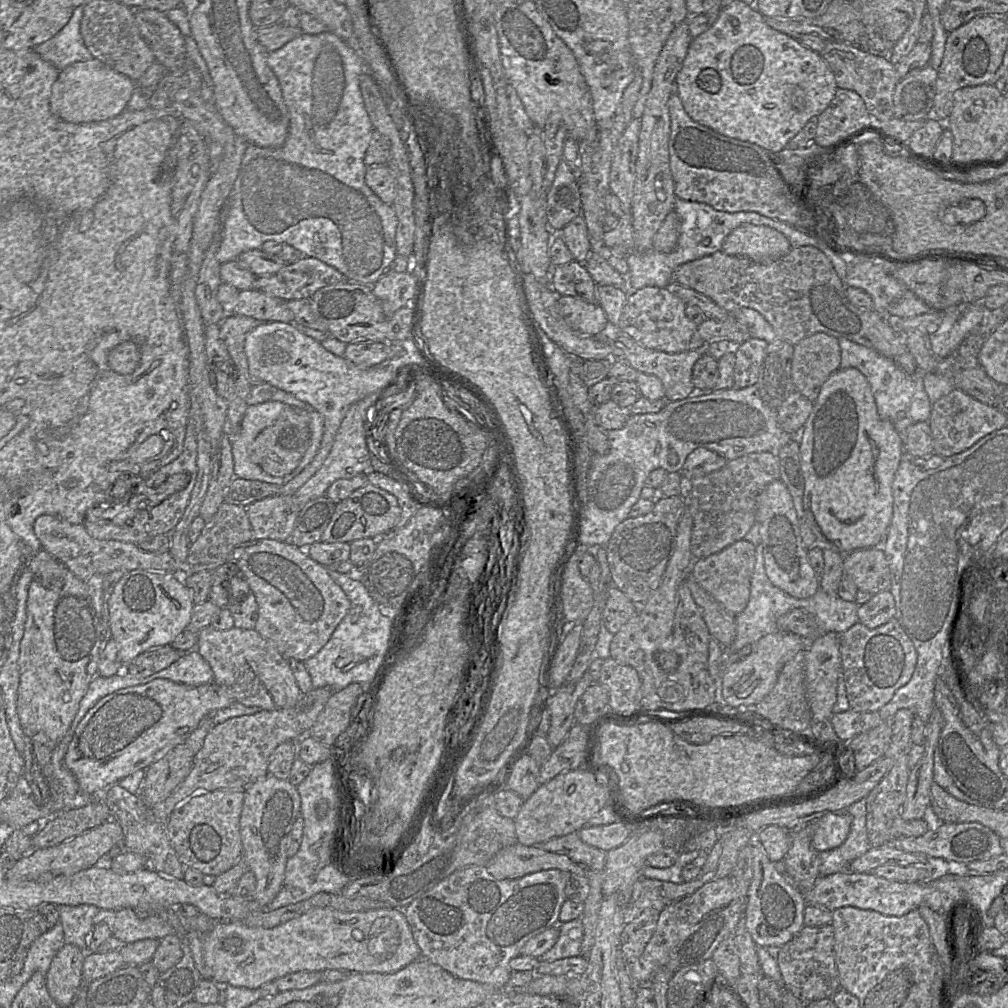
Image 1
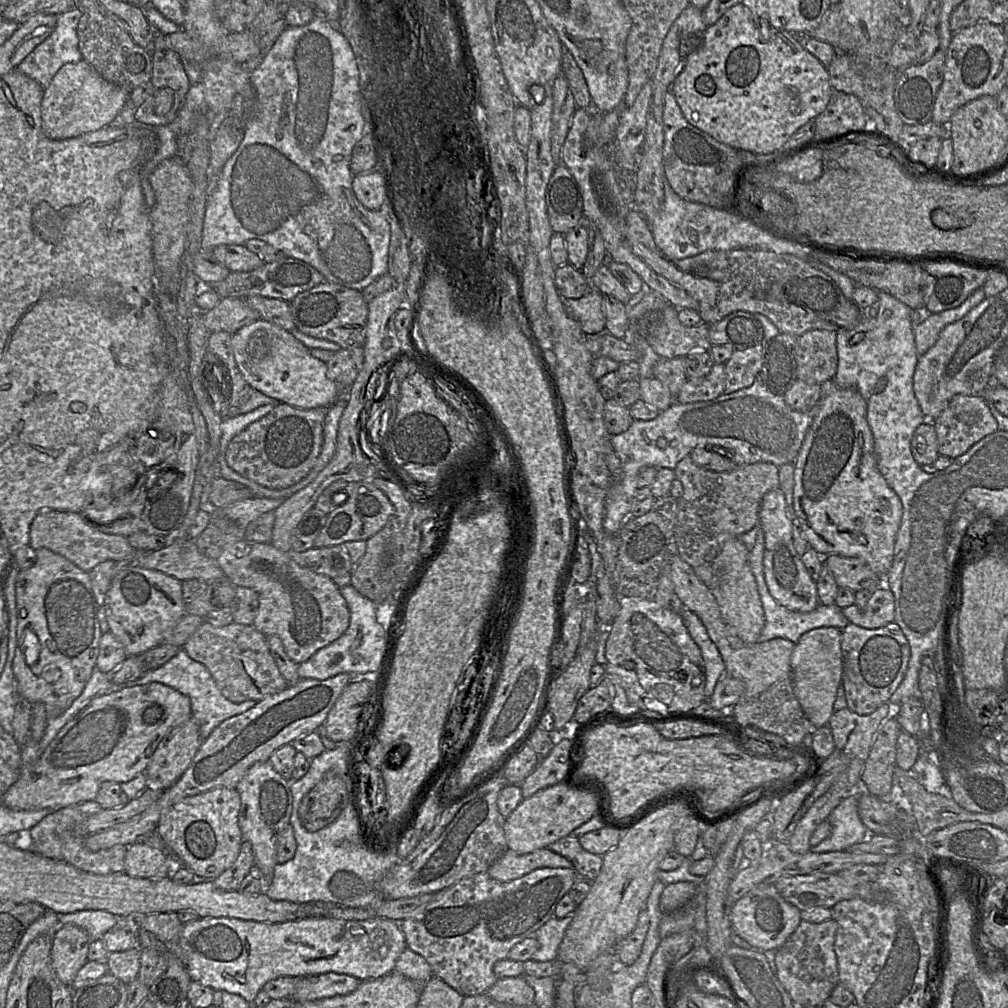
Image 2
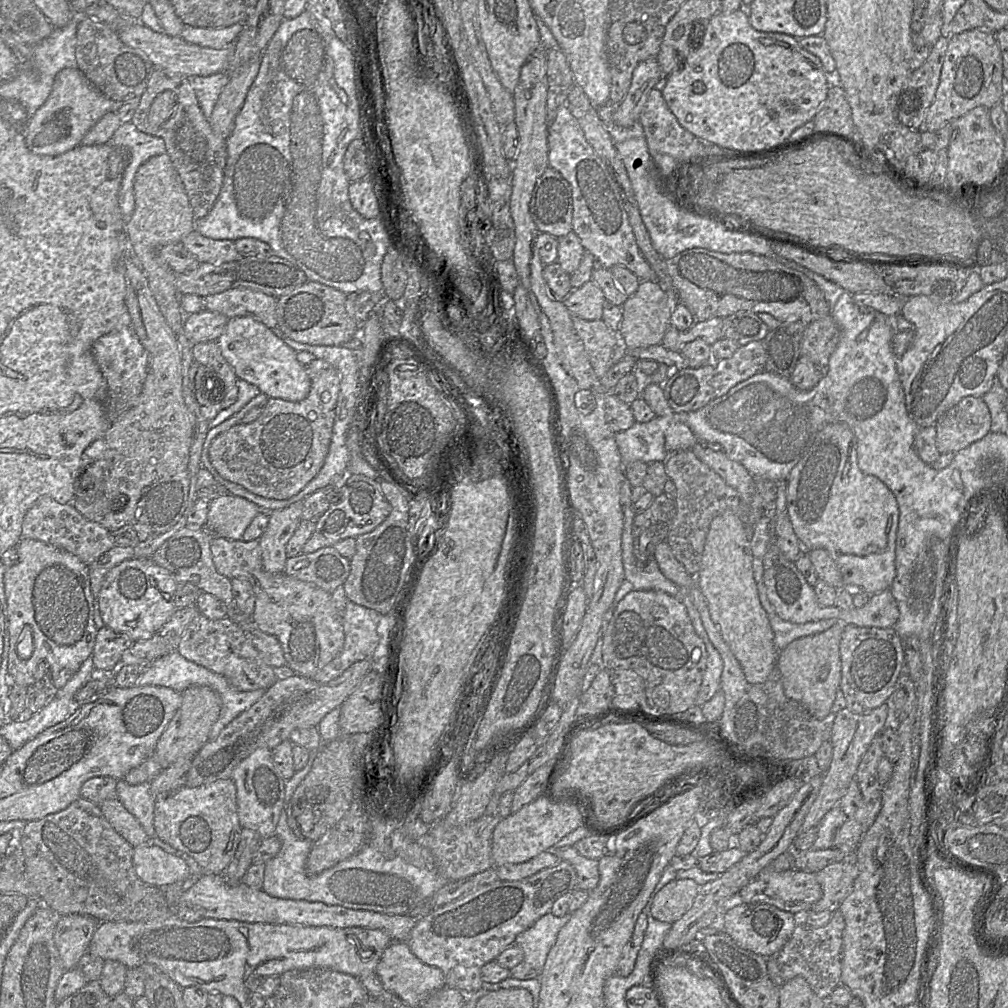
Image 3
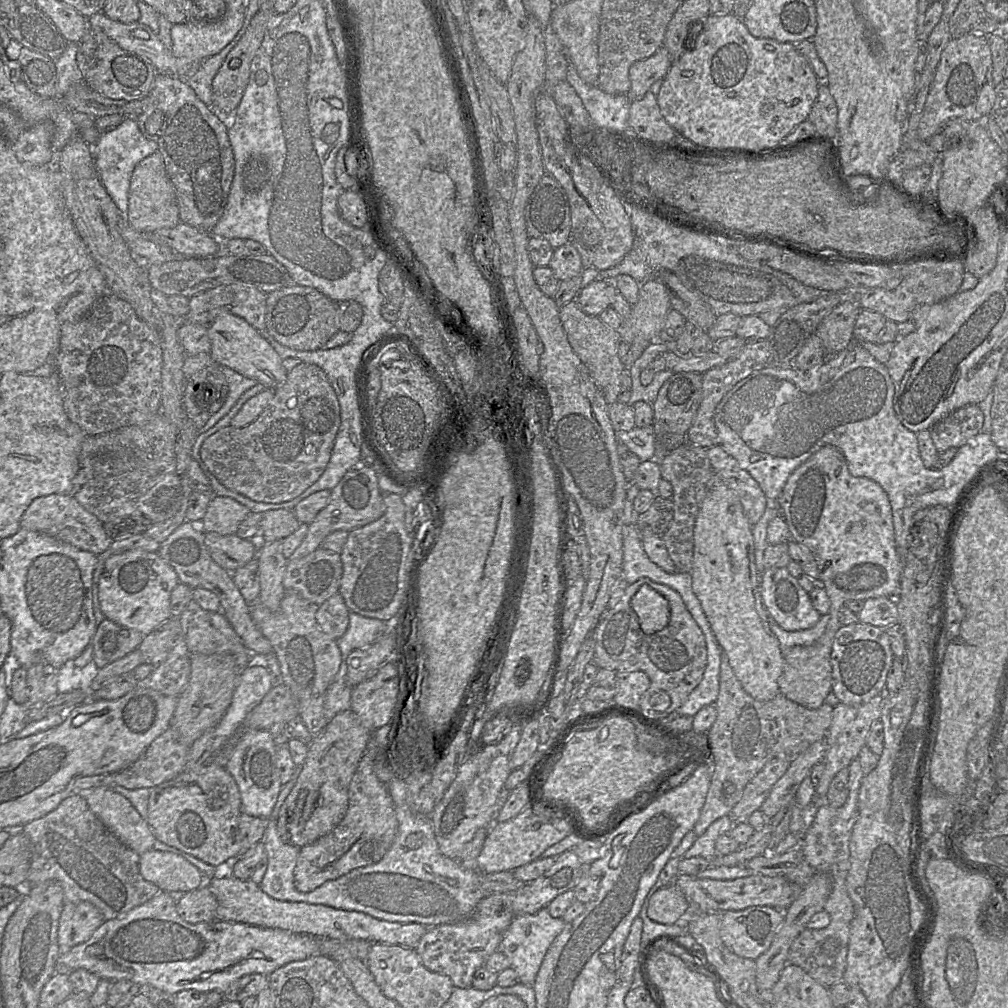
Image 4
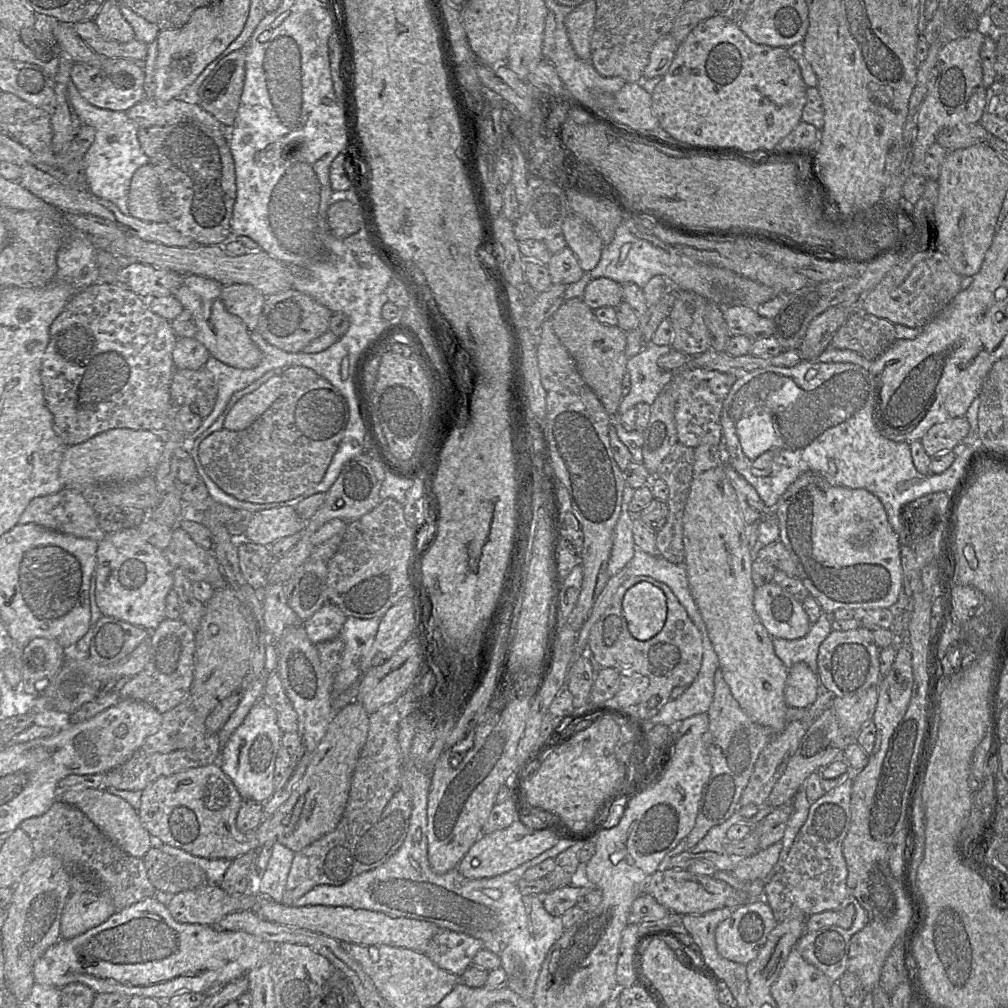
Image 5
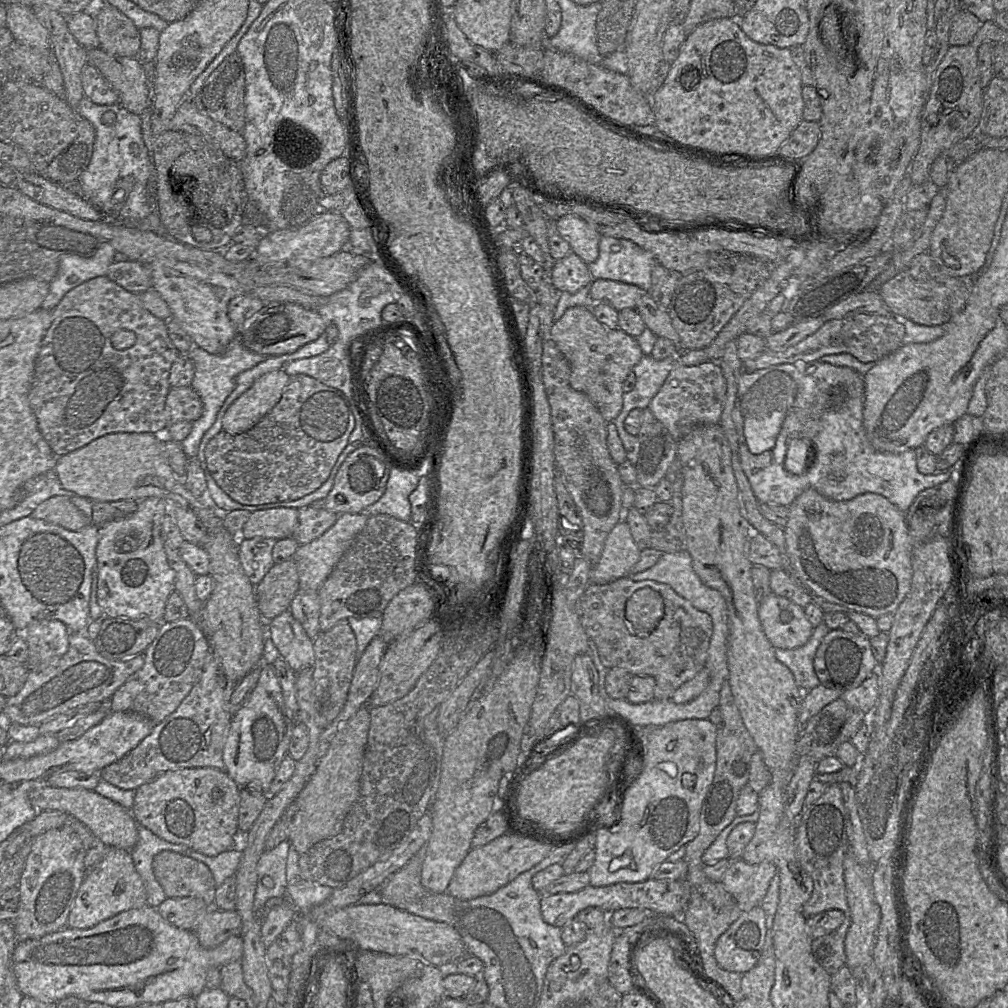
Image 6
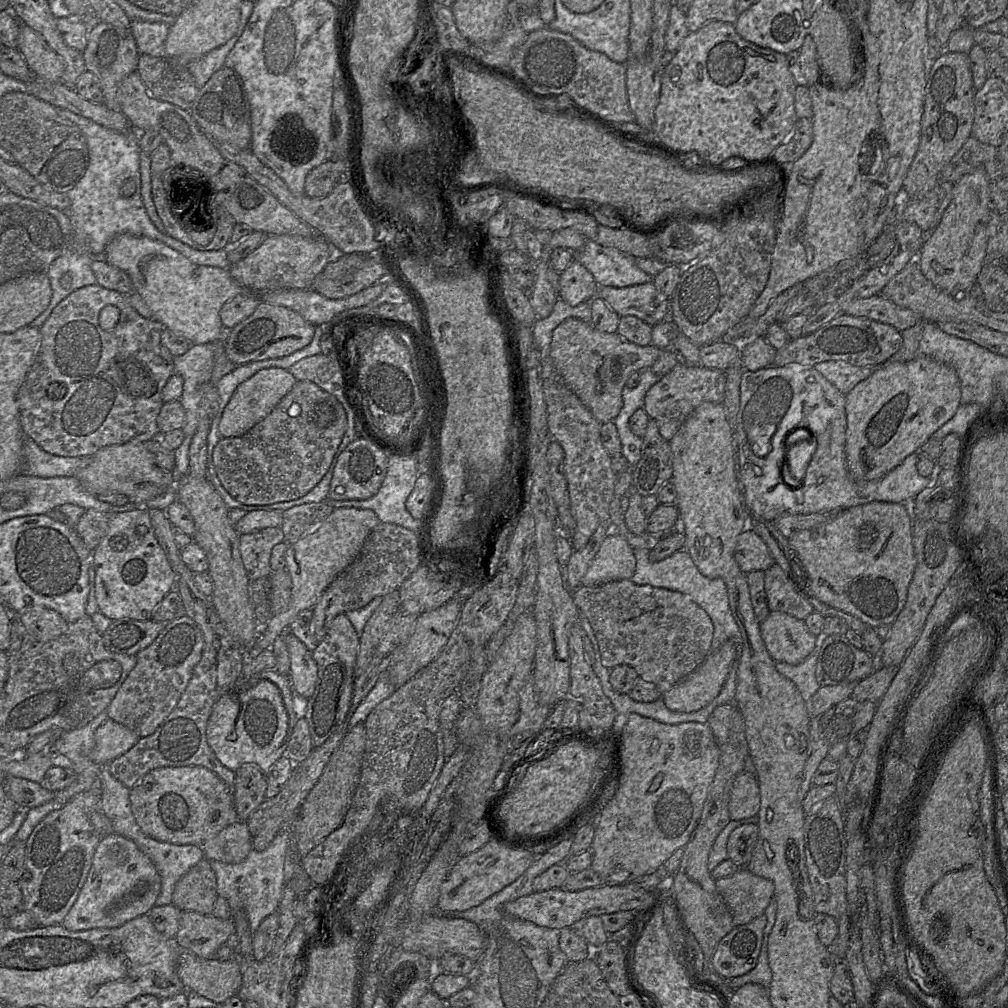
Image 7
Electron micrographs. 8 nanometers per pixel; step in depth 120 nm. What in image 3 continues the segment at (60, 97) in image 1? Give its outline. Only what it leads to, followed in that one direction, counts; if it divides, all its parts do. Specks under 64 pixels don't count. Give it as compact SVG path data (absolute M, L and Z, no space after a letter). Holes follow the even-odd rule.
M65 68L56 75L45 103L30 117L26 145L35 154L58 156L80 145L85 134L106 113L115 112L118 108L78 68Z

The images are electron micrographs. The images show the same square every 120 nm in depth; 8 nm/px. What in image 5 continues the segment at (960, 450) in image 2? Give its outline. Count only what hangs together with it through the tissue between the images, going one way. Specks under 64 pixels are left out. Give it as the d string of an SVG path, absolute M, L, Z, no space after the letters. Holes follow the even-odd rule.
M965 416L948 419L930 427L920 440L927 454L932 457L938 453L953 450L967 436L971 427Z

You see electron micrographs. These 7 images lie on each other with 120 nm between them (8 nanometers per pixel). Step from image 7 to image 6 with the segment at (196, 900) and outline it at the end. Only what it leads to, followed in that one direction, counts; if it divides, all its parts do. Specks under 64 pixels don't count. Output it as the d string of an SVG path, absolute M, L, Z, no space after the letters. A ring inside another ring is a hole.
M165 850L154 857L152 869L167 898L194 897L214 907L217 885L203 862Z

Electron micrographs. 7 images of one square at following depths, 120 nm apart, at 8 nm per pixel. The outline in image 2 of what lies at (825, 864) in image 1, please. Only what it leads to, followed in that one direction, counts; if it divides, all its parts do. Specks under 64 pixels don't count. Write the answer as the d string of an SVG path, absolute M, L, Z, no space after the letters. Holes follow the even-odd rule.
M859 794L843 799L829 814L827 821L831 825L831 835L810 848L813 853L844 851L849 846L865 840L867 827L858 814Z

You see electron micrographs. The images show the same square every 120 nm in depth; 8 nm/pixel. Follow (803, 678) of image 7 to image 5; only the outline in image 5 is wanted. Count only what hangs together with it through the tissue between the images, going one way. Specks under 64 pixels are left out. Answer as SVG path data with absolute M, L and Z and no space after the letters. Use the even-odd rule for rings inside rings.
M822 612L804 637L795 640L772 639L776 655L788 669L796 663L804 662L818 675L819 647L832 631L832 619L832 614Z

